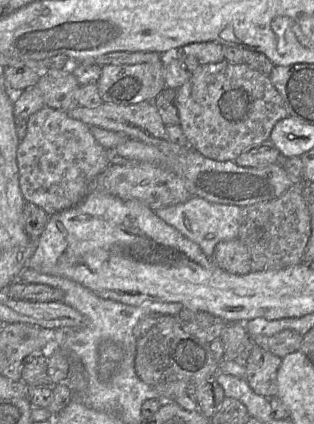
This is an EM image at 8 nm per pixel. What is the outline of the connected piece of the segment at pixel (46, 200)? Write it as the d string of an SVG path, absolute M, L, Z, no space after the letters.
M44 106L27 119L26 125L26 135L17 149L19 185L25 201L41 207L49 216L82 202L91 192L93 181L110 165L108 150L97 142L88 125L71 118L65 110Z

